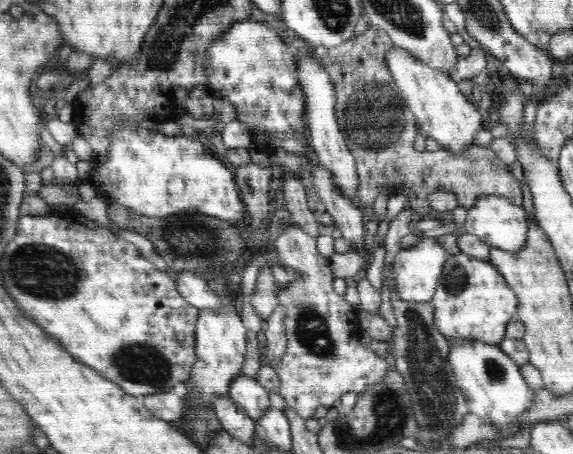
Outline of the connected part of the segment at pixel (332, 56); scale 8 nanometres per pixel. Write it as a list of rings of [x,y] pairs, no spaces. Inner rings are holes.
[[[370,25],[362,35],[353,36],[352,39],[340,44],[340,46],[328,48],[326,60],[330,62],[322,65],[328,73],[334,89],[336,89],[336,118],[338,126],[344,135],[345,143],[353,154],[358,177],[357,200],[360,209],[368,207],[378,198],[380,188],[385,185],[389,194],[396,194],[400,188],[410,187],[410,195],[407,197],[405,208],[412,209],[412,221],[418,221],[428,216],[431,212],[430,199],[432,192],[448,192],[458,197],[460,207],[472,208],[476,204],[476,197],[482,195],[496,195],[506,197],[511,204],[522,207],[522,191],[519,180],[506,165],[496,156],[488,146],[472,145],[459,153],[439,150],[419,152],[414,149],[414,141],[417,133],[417,123],[414,113],[405,103],[400,89],[392,78],[391,72],[386,66],[386,53],[394,46],[392,39],[381,28]]]

